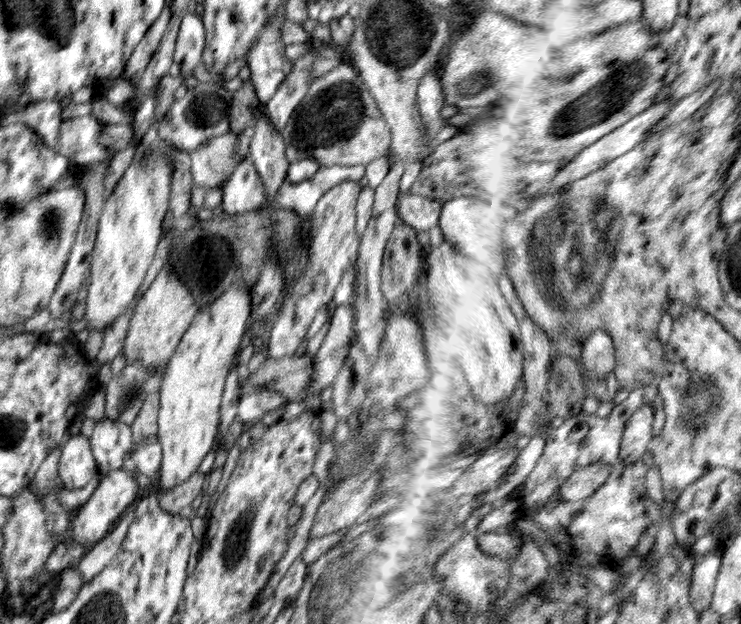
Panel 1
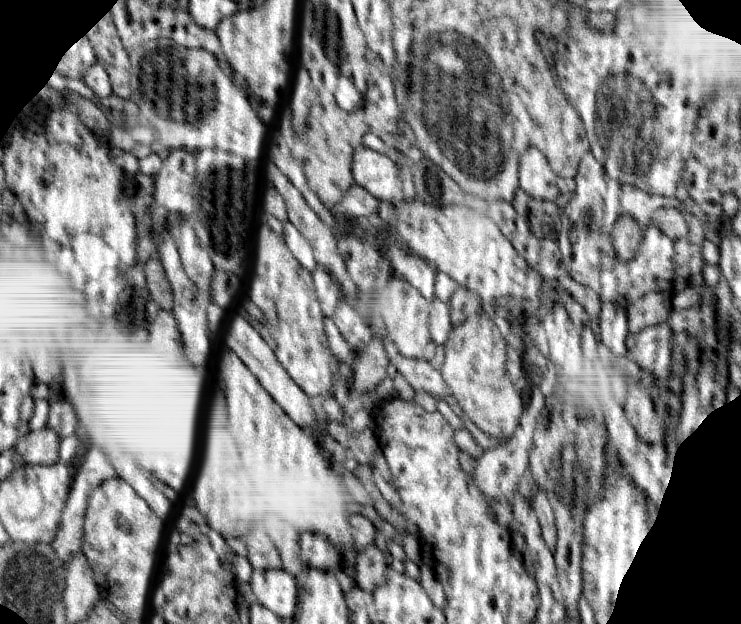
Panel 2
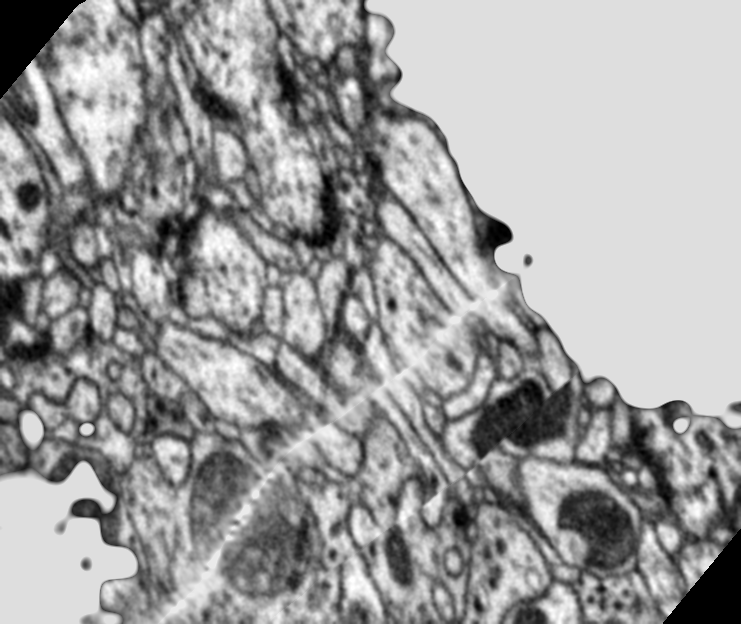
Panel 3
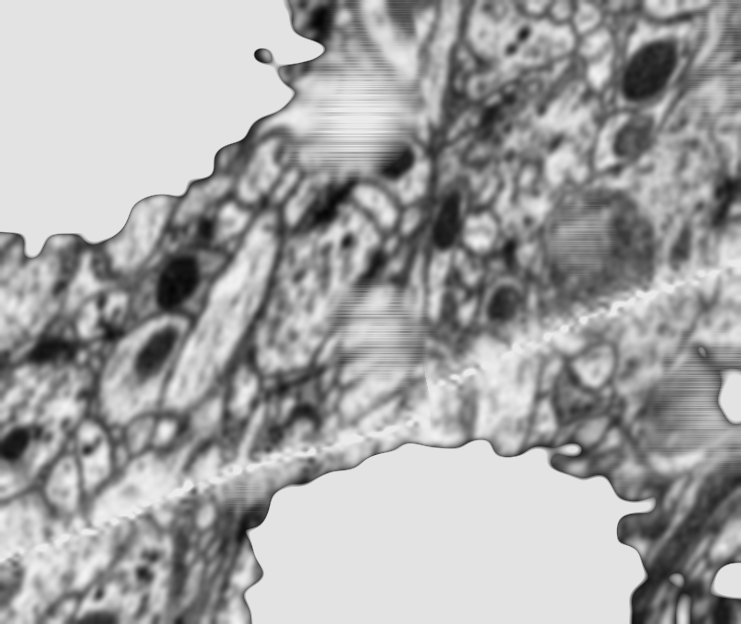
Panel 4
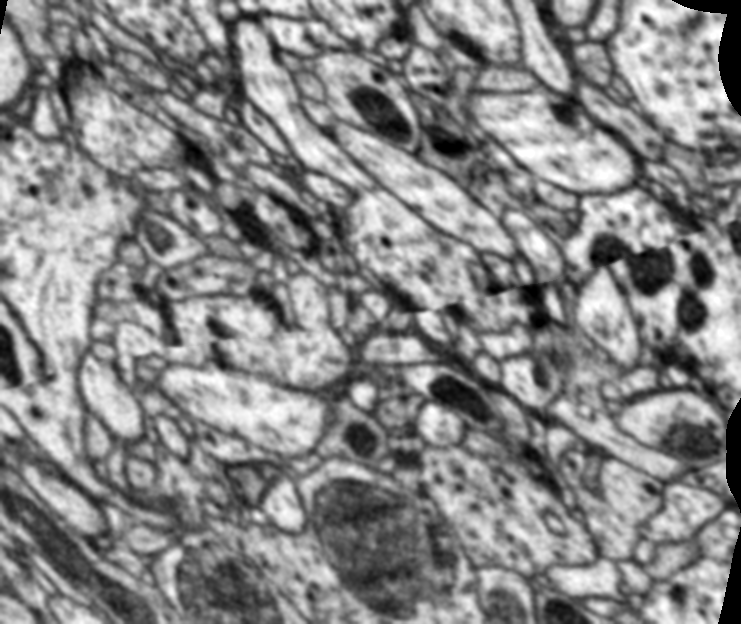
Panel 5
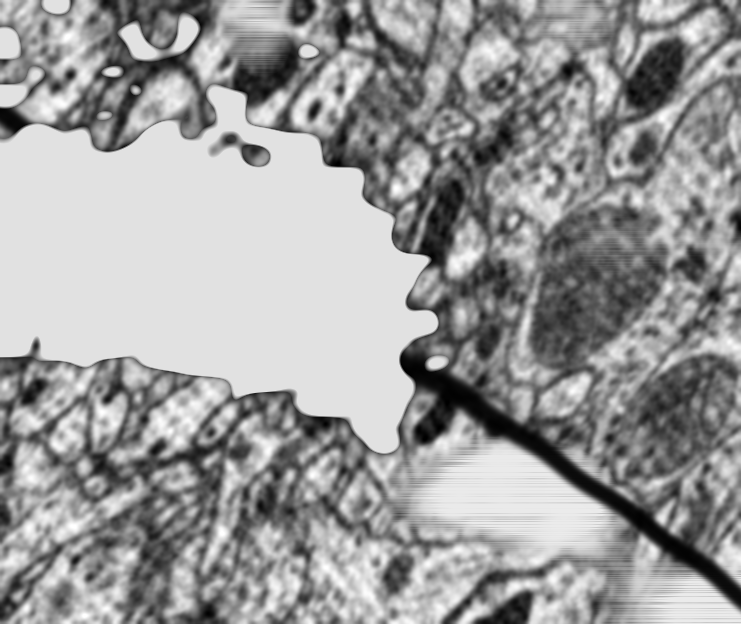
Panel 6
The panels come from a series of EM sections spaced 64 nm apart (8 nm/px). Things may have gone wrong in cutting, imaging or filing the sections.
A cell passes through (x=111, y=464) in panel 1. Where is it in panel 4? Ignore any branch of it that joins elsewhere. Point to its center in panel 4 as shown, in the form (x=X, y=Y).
(x=93, y=448)

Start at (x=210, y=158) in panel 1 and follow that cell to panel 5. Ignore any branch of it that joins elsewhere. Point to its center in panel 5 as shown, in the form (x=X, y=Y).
(x=560, y=200)

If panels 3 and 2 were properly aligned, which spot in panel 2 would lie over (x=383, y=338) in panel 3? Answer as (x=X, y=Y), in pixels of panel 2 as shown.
(x=319, y=300)

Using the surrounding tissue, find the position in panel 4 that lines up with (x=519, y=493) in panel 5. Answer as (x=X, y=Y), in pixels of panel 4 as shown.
(x=524, y=137)

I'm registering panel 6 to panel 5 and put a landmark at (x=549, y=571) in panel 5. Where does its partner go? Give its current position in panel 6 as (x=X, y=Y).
(x=600, y=109)

